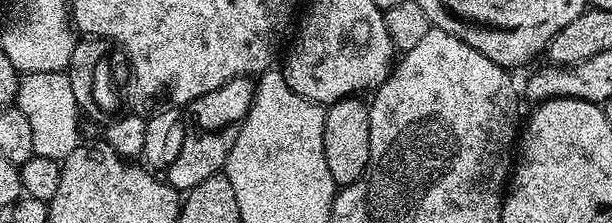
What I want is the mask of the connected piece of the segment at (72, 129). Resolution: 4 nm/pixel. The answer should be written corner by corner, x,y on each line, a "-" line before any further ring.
66,71
52,73
23,74
18,80
16,106
32,125
32,149
34,154
59,161
68,156
80,145
78,139
82,131
78,128
80,112
75,95
72,94
72,81

